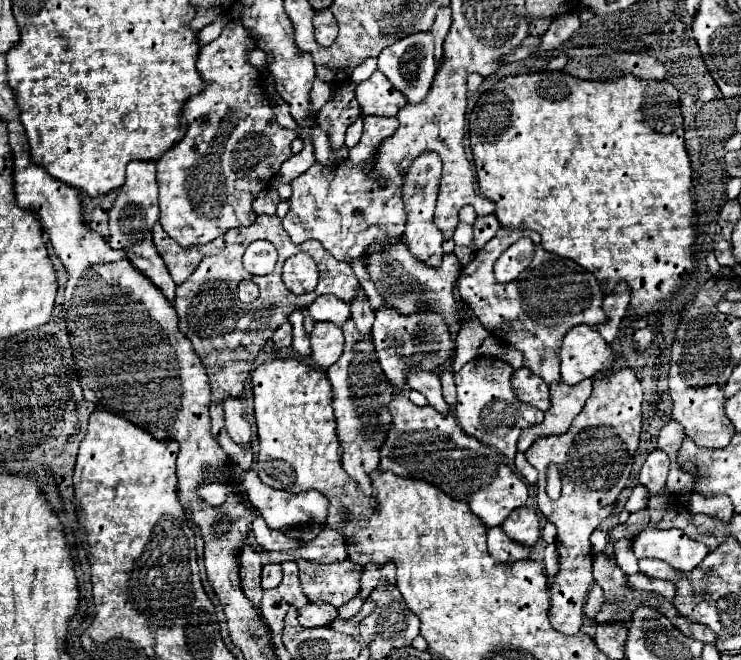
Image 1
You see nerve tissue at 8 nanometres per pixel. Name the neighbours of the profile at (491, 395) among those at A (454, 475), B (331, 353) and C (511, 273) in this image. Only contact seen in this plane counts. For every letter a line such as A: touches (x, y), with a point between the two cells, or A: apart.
A: touches (462, 428)
B: apart
C: apart

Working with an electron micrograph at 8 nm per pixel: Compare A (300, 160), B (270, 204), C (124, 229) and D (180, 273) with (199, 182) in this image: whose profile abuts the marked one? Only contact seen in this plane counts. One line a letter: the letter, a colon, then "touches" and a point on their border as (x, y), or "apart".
A: touches (282, 164)
B: touches (256, 198)
C: touches (155, 175)
D: touches (180, 244)

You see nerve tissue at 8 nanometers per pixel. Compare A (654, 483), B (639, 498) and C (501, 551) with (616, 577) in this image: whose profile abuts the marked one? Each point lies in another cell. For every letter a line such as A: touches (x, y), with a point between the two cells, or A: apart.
A: apart
B: apart
C: apart

